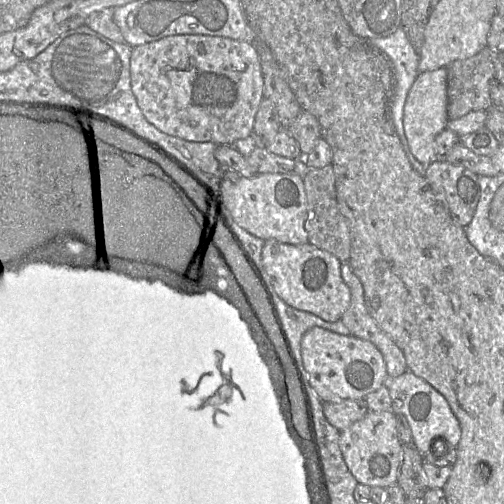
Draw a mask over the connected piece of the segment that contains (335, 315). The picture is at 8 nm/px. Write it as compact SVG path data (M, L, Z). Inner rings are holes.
M265 240L263 266L275 292L288 305L310 312L325 321L336 322L350 304L350 289L341 276L341 261L331 253L310 243L289 244Z

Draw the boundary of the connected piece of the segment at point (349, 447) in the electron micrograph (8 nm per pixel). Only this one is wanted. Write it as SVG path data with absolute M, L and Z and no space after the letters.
M390 411L368 412L362 419L340 431L340 449L344 461L360 484L388 488L397 484L402 461L402 448L396 415Z

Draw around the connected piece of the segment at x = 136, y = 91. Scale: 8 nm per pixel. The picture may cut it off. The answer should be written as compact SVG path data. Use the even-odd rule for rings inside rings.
M181 34L132 47L131 89L148 122L160 131L192 142L230 145L253 135L256 113L264 99L260 58L251 41Z

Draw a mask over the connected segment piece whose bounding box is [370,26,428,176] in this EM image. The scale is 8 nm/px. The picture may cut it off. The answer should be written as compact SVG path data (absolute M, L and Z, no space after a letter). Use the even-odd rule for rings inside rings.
M400 26L393 34L370 40L372 45L384 51L395 65L396 90L392 106L392 119L403 149L412 165L425 176L427 164L419 162L412 154L404 131L404 106L407 95L418 76L419 52L409 41L404 29Z

